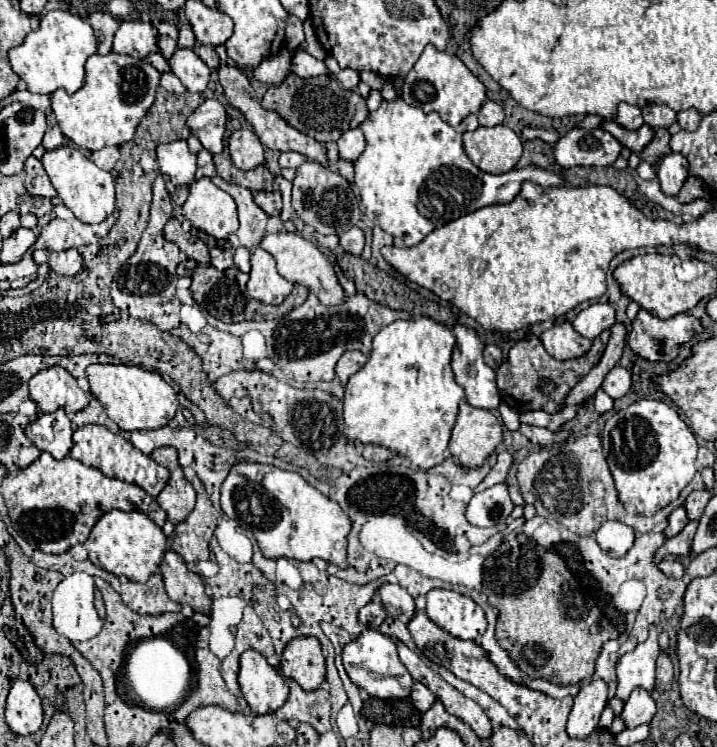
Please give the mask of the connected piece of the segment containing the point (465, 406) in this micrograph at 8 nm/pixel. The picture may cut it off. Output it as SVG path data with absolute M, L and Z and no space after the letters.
M461 401L459 405L461 405L461 409L459 409L459 415L457 415L457 423L453 427L453 435L451 435L451 441L449 441L449 451L461 465L479 467L479 465L485 463L485 459L501 443L501 423L487 409L471 407L467 401Z

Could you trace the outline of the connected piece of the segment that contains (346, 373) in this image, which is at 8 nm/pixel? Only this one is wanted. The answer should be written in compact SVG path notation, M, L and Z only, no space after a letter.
M345 351L341 355L341 359L337 361L337 367L335 367L335 373L339 377L339 381L345 385L347 379L359 371L363 365L367 363L367 355L363 355L361 351Z

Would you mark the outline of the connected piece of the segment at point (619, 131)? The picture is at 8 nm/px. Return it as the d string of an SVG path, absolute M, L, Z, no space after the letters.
M605 121L601 127L605 131L609 131L613 137L617 137L623 147L629 147L635 153L641 153L655 135L655 129L647 127L647 125L639 127L637 131L627 131L625 127L619 127L619 123L615 123L615 121Z

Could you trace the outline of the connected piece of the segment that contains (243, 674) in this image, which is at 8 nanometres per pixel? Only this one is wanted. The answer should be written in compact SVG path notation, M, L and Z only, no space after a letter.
M253 649L241 655L239 685L253 715L277 711L289 697L289 687L283 677Z

